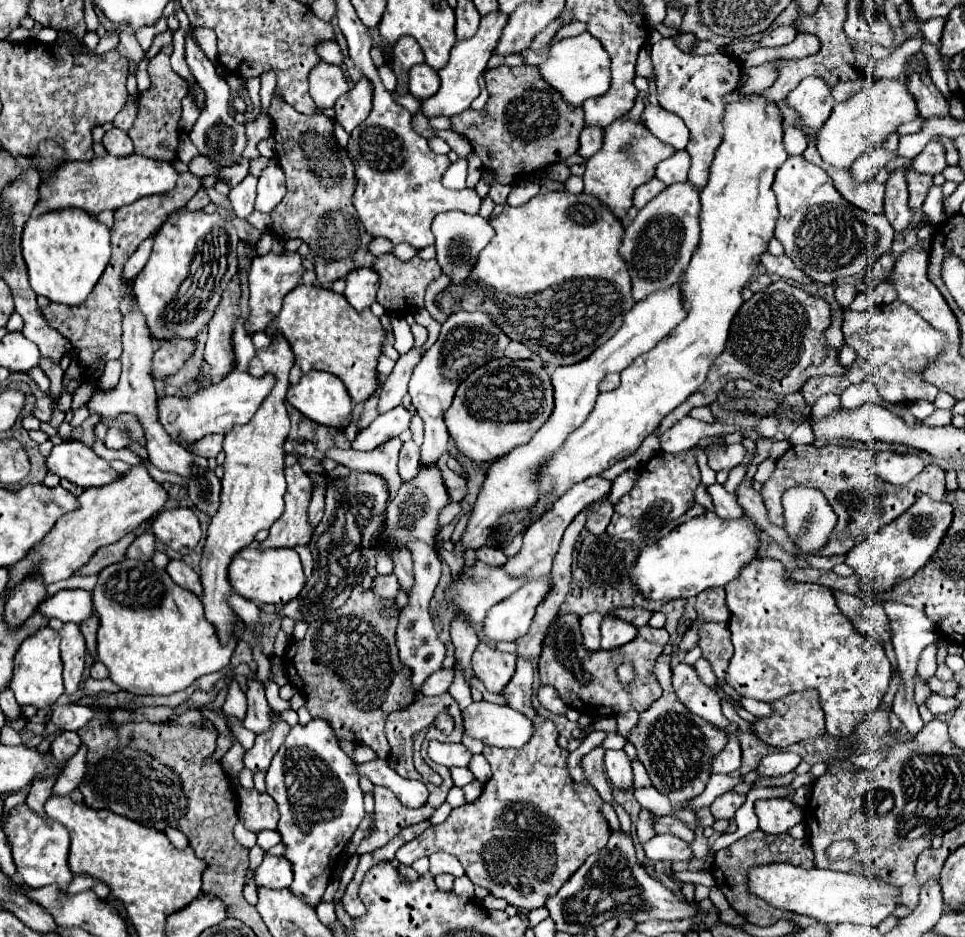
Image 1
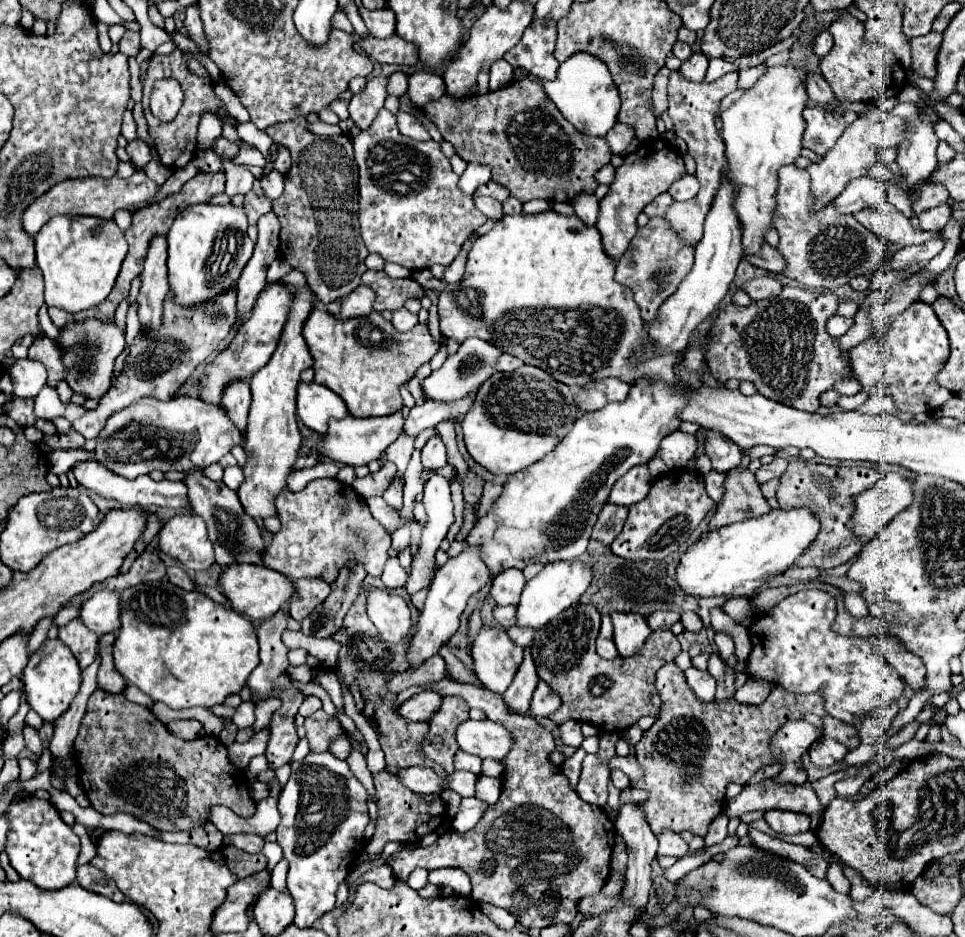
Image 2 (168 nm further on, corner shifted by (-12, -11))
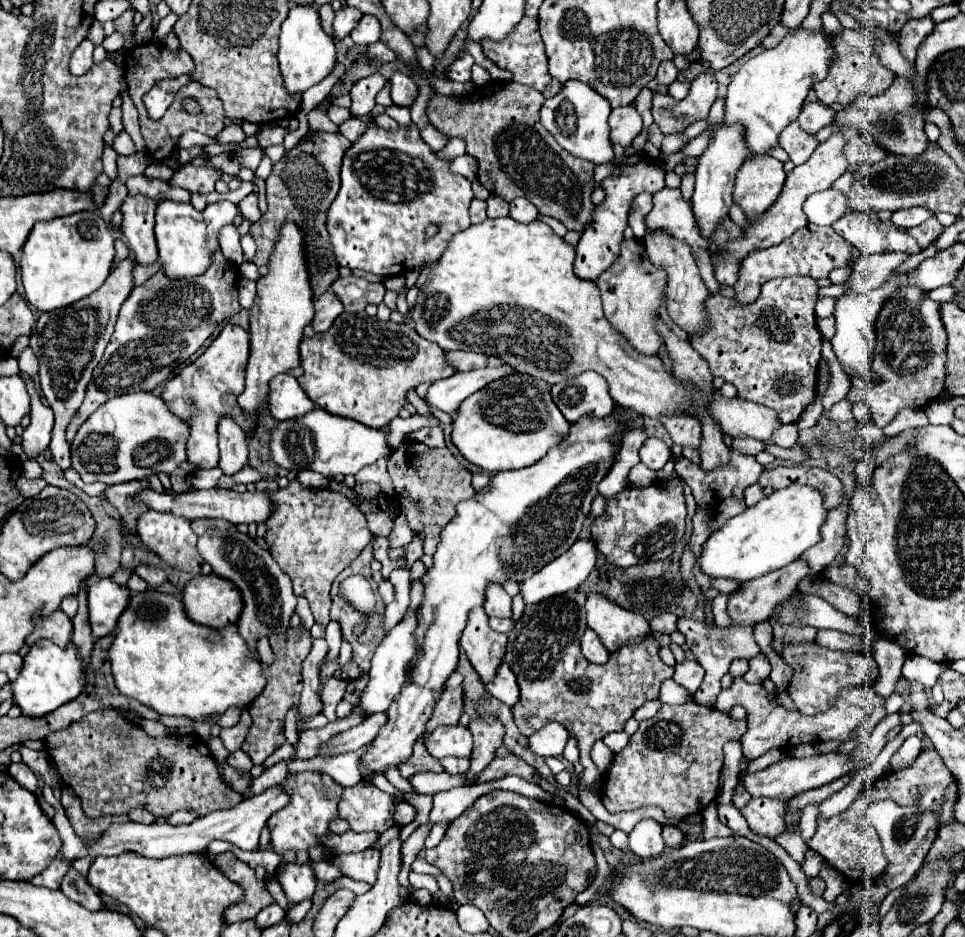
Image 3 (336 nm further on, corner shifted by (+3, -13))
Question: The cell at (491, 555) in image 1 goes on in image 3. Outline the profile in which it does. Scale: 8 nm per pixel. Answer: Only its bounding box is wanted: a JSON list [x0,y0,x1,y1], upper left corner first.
[483,583,511,617]

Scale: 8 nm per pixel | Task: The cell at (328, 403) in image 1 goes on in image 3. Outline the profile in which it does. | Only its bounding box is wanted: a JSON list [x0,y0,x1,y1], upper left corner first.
[269,373,315,419]

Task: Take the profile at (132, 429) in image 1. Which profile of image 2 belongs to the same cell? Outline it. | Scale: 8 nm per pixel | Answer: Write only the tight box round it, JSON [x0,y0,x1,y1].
[94,397,242,479]

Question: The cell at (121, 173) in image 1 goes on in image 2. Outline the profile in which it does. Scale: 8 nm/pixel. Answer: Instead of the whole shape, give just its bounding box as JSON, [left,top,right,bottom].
[22,171,158,237]

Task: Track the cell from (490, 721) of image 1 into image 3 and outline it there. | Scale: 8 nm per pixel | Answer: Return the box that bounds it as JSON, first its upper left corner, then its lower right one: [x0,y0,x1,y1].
[425,725,473,759]

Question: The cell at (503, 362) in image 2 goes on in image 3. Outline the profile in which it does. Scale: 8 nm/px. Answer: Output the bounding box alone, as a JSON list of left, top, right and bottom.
[445,351,503,371]

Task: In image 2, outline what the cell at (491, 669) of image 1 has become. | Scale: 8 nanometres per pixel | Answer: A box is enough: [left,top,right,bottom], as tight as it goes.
[472,627,524,693]

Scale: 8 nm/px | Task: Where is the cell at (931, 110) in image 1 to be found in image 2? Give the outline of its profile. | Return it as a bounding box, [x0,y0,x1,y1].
[910,31,942,79]

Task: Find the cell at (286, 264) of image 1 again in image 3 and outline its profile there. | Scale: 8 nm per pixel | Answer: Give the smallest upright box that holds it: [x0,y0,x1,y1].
[161,323,255,469]

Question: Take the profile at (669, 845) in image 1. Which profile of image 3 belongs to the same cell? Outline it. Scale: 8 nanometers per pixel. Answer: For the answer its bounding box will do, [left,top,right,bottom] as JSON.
[629,819,665,859]

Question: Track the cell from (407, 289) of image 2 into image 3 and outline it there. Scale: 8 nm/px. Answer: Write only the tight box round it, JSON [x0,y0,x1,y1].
[333,275,385,311]

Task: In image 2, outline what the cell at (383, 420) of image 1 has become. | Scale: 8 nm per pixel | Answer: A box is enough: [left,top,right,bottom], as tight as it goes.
[404,393,476,437]

